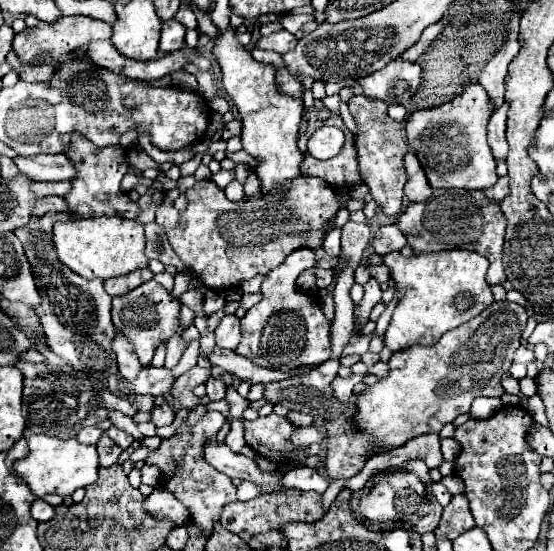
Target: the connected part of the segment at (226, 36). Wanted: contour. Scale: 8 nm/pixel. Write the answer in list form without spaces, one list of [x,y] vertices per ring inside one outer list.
[[[232,28],[220,32],[220,38],[214,46],[214,54],[222,68],[224,90],[232,98],[242,118],[242,146],[248,154],[252,154],[258,160],[254,172],[260,178],[262,192],[286,194],[284,184],[300,176],[300,166],[304,160],[304,152],[300,152],[296,146],[300,118],[304,110],[302,100],[280,96],[274,82],[276,68],[272,64],[256,62],[250,56],[250,52],[236,40]]]

